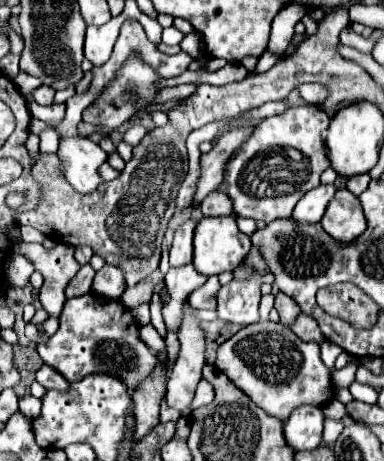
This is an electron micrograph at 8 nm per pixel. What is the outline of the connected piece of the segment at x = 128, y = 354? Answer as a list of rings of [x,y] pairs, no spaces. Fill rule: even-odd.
[[[95,293],[67,299],[57,333],[47,343],[37,345],[37,351],[43,363],[61,373],[69,383],[81,381],[91,373],[109,373],[121,377],[129,393],[133,393],[133,385],[137,385],[141,377],[147,377],[149,369],[157,365],[157,355],[139,337],[139,325],[133,321],[131,309],[121,301],[101,301]]]

